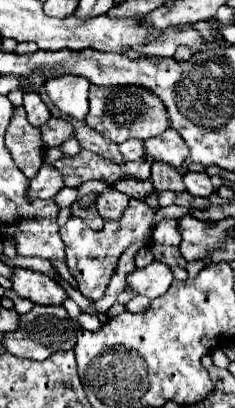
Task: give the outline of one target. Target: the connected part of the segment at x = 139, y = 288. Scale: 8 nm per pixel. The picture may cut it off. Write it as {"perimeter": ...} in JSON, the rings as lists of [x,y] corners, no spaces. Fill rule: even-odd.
{"perimeter":[[[153,262],[145,268],[135,268],[133,272],[127,274],[127,288],[119,294],[119,302],[127,304],[135,296],[147,296],[147,298],[157,298],[167,292],[167,288],[173,282],[173,274],[167,268],[167,264]]]}

